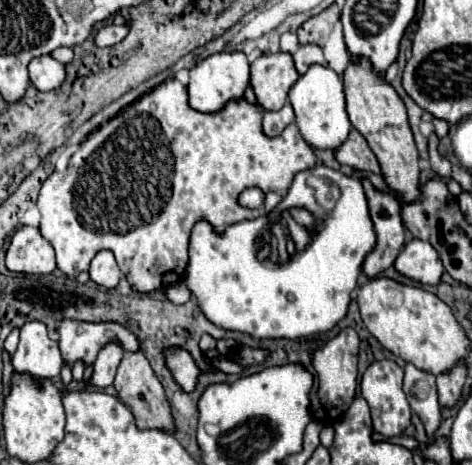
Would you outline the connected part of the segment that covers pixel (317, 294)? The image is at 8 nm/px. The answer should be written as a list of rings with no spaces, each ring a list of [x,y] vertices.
[[[312,168],[298,172],[288,194],[278,204],[278,208],[306,208],[308,212],[314,212],[316,218],[316,200],[314,192],[306,186],[306,178],[314,174],[326,180],[334,180],[342,196],[334,208],[332,214],[320,216],[320,224],[316,228],[316,234],[312,234],[310,244],[290,258],[286,264],[266,264],[256,258],[258,252],[258,236],[270,222],[268,216],[262,216],[258,220],[242,220],[236,224],[230,224],[224,228],[224,232],[216,232],[214,226],[208,220],[198,220],[190,232],[190,244],[188,244],[188,266],[184,272],[184,284],[190,288],[190,292],[196,296],[196,302],[202,310],[202,314],[216,326],[232,332],[242,332],[252,338],[304,338],[318,332],[328,332],[338,320],[342,320],[348,312],[350,304],[350,292],[356,288],[356,278],[362,268],[362,258],[374,248],[374,226],[370,222],[368,206],[366,206],[366,194],[362,190],[362,182],[354,176],[346,176],[332,168]]]

